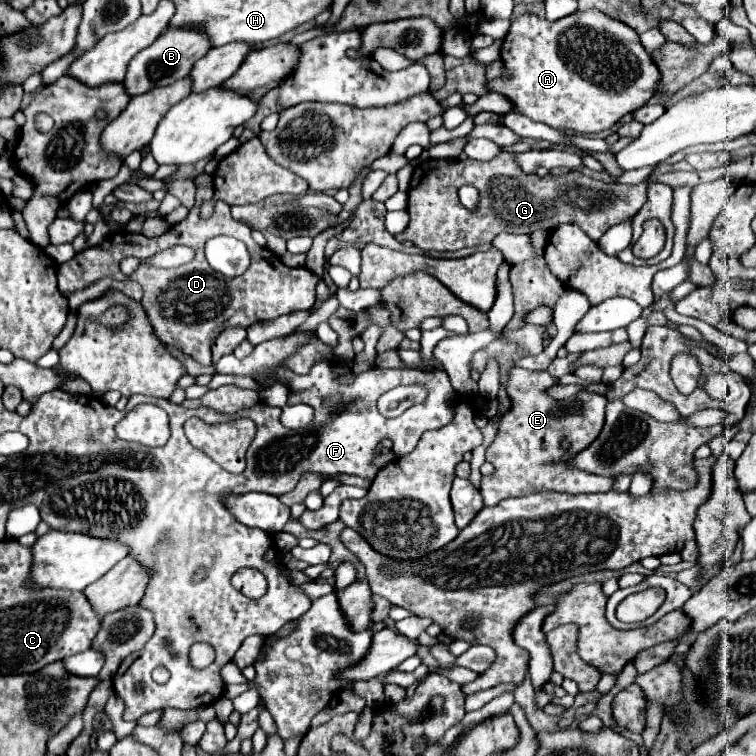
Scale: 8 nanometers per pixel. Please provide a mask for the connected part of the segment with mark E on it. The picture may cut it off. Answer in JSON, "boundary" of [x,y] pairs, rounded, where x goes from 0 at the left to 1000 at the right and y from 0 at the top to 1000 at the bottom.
{"boundary":[[[680,487],[675,492],[672,503],[672,524],[677,526],[677,537],[672,548],[661,556],[659,574],[648,593],[643,595],[643,608],[653,616],[651,630],[638,630],[635,653],[643,669],[656,669],[661,661],[675,656],[698,656],[704,651],[749,651],[749,653],[770,653],[770,651],[804,651],[810,648],[812,630],[788,630],[780,624],[767,624],[765,619],[751,619],[746,608],[754,608],[762,603],[762,598],[770,598],[788,577],[794,574],[794,566],[799,563],[799,540],[804,534],[802,524],[788,524],[783,519],[765,519],[762,524],[751,529],[730,529],[722,516],[728,511],[738,508],[738,500],[722,495],[722,492],[704,492],[693,487]]]}

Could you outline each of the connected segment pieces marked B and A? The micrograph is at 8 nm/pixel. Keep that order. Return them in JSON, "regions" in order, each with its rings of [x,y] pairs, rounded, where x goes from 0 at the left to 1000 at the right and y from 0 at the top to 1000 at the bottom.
{"regions":[[[[222,37],[201,61],[183,69],[183,74],[172,82],[167,95],[167,122],[172,127],[190,124],[209,114],[230,111],[251,98],[259,79],[265,79],[275,69],[275,48],[270,42],[254,42],[254,37]]],[[[791,13],[759,16],[735,29],[714,26],[706,19],[688,21],[685,26],[677,29],[675,42],[667,50],[664,79],[677,103],[651,106],[648,108],[651,122],[669,124],[675,135],[683,140],[680,146],[698,153],[701,159],[720,161],[735,172],[754,172],[767,177],[796,175],[786,169],[804,172],[828,151],[857,138],[873,111],[873,93],[862,82],[860,71],[852,69],[852,63],[847,61],[844,45],[833,34]]]]}

